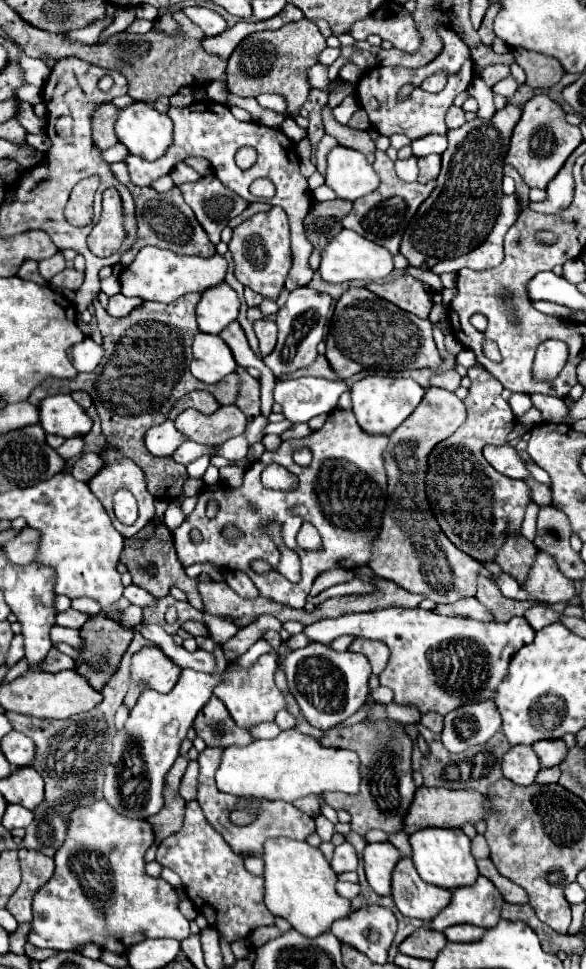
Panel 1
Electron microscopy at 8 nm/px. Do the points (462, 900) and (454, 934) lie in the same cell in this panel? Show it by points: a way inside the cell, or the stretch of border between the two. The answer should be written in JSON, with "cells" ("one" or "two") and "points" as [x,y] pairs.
{"cells":"two","points":[[443,933],[447,928],[450,928],[451,926],[456,926],[457,924],[473,924],[473,926],[480,926],[481,928],[486,929]]}

